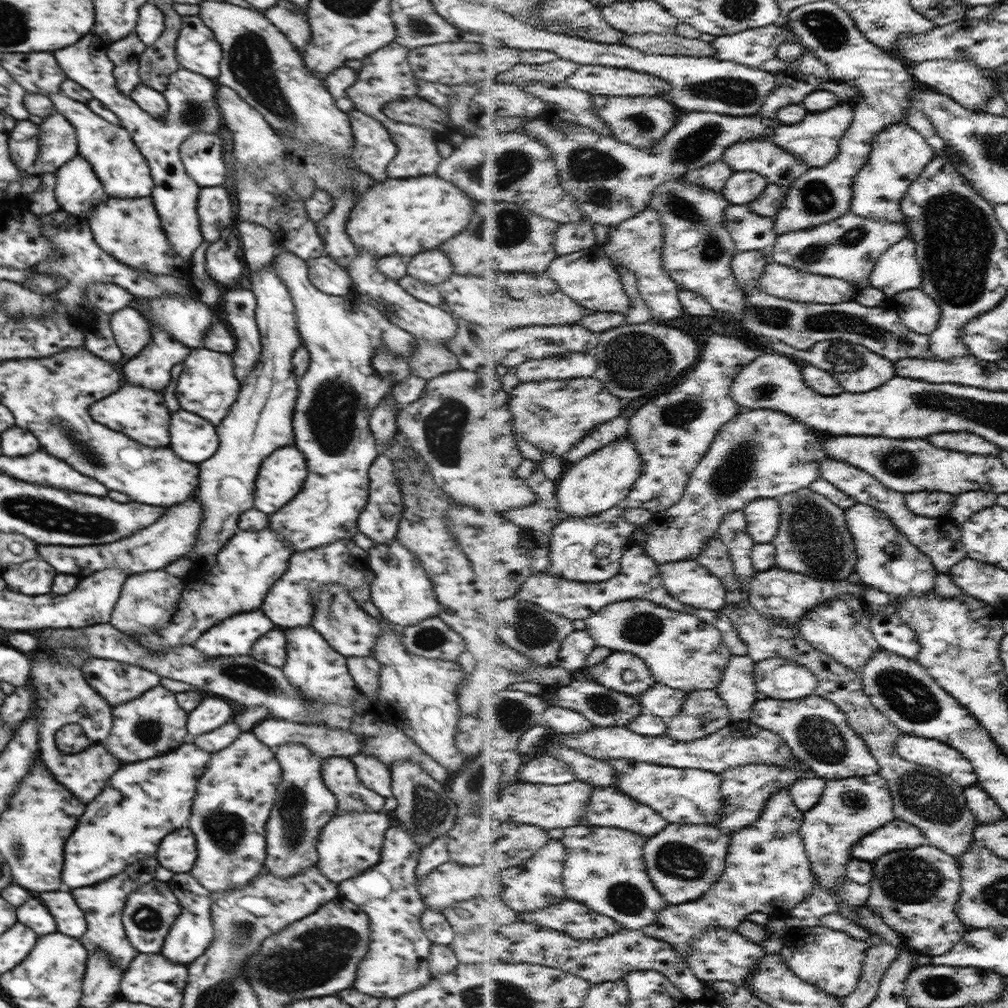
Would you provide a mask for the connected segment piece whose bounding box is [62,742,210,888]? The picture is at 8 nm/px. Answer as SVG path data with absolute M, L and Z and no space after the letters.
M186 742L166 754L123 764L108 779L96 800L86 804L78 828L68 838L64 846L62 882L68 888L92 886L120 874L134 860L156 856L164 836L188 826L196 783L205 773L208 760L208 752Z

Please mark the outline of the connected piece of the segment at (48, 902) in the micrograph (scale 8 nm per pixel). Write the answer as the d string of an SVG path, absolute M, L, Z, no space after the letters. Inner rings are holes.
M44 892L38 894L38 898L52 912L58 924L58 932L82 939L82 935L87 931L87 919L84 918L84 912L76 906L70 892Z

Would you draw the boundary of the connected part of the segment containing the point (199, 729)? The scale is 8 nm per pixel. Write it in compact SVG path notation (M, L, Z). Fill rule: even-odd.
M204 694L200 704L188 713L187 729L192 737L214 730L220 724L226 724L234 714L232 706L226 704L225 699L218 700L218 698L206 698L206 696Z

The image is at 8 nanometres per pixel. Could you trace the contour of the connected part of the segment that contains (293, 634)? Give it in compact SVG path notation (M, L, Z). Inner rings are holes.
M310 627L288 628L284 630L286 634L286 650L288 650L288 660L281 668L286 678L290 680L292 686L302 688L310 700L320 704L326 703L351 703L359 694L360 690L354 679L350 676L347 667L347 657L336 649L333 649L323 636Z

